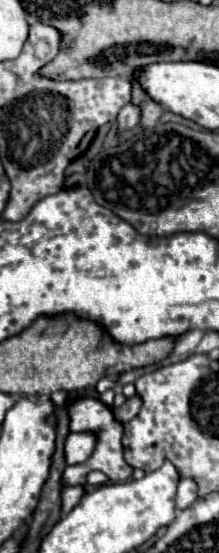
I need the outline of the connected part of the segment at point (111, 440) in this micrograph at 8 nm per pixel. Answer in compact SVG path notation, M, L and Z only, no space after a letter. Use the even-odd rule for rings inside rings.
M83 398L77 400L69 406L69 428L71 432L85 432L85 430L95 430L99 434L99 442L95 446L95 452L91 454L89 460L75 464L75 466L67 466L61 478L63 486L87 486L87 474L95 470L103 472L111 482L125 482L131 478L133 468L125 462L123 455L123 446L121 442L121 434L123 434L123 426L119 422L113 420L113 414L107 406L103 406L97 398Z

